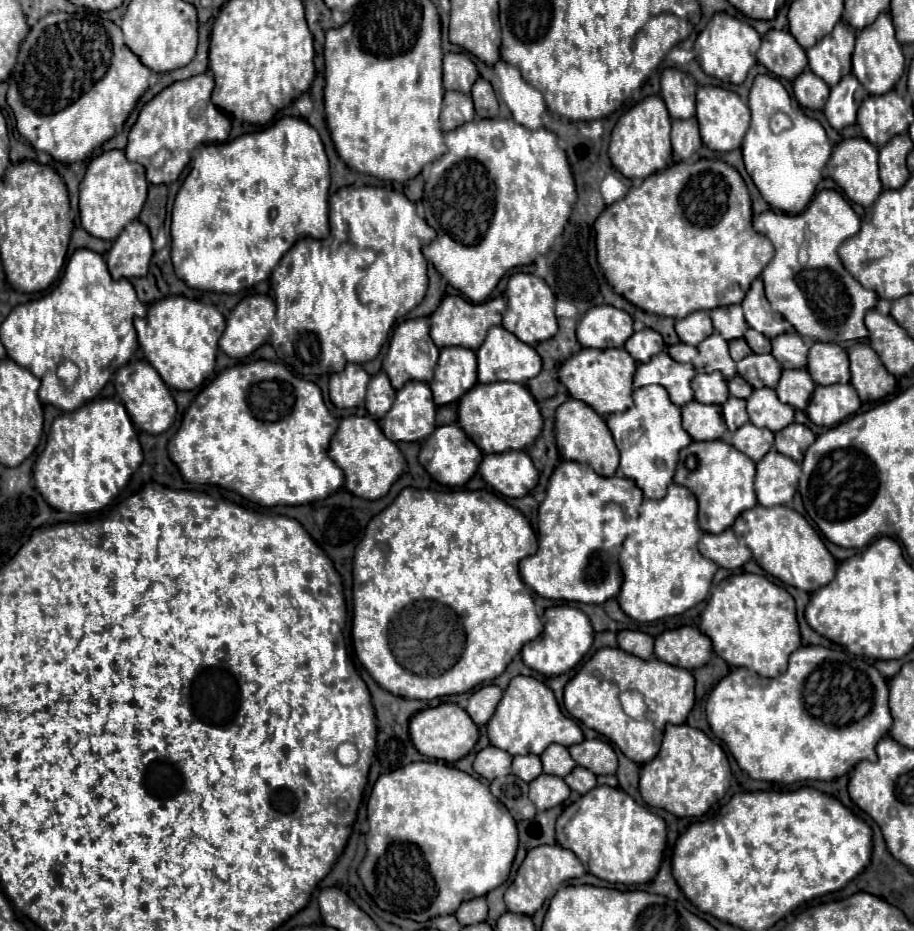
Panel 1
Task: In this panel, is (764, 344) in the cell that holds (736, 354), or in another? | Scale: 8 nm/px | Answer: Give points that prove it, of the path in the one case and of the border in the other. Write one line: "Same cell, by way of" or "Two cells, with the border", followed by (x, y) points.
Two cells, with the border (744, 338), (747, 341), (747, 344), (751, 347), (752, 353)

